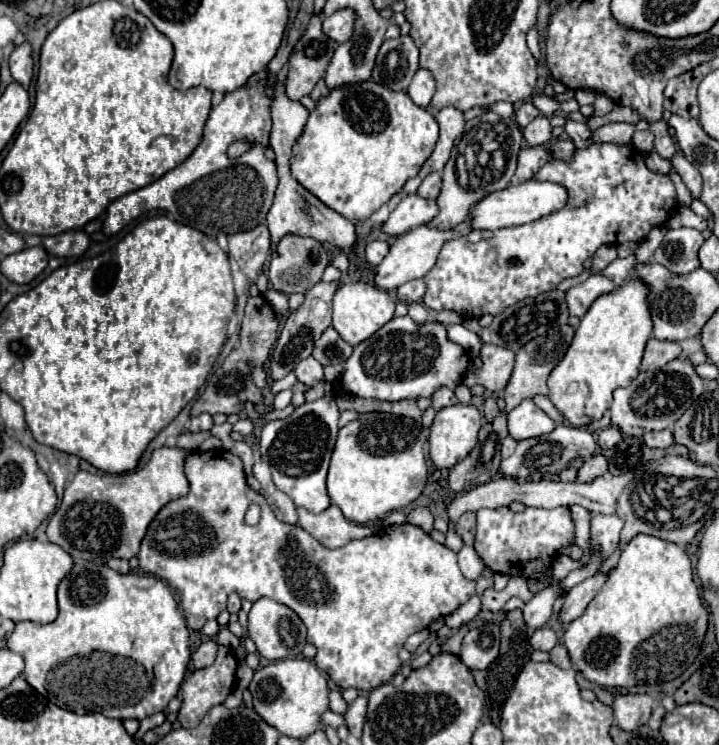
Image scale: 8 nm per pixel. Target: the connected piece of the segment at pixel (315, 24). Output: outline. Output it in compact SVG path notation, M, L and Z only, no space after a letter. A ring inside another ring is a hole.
M313 16L287 62L289 72L285 82L285 94L289 96L289 100L301 100L313 90L317 80L325 74L335 46L337 42L323 34L321 20Z

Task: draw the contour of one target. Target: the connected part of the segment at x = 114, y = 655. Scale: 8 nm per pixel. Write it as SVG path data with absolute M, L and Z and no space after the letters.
M75 562L57 588L59 616L51 624L17 622L7 648L25 660L23 678L47 700L75 714L99 712L117 720L143 720L161 712L177 696L191 658L191 640L179 606L159 578L151 574L119 574L107 564Z

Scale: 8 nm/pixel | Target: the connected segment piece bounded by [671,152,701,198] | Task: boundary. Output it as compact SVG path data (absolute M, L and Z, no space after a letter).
M677 152L671 158L671 164L677 170L677 174L683 178L683 182L687 184L687 188L691 190L693 198L699 198L699 192L701 192L701 176L699 176L699 170L691 162L687 162L681 152Z

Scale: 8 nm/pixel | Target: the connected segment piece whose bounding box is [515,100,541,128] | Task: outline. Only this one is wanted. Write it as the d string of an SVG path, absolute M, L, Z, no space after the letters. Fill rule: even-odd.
M523 102L517 110L515 110L515 120L517 120L517 124L521 126L521 128L525 128L533 118L537 118L541 112L533 106L533 102Z

